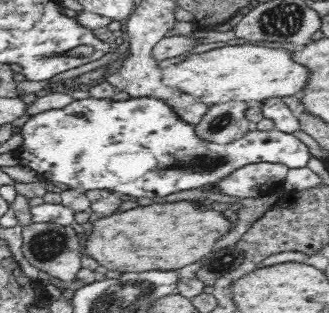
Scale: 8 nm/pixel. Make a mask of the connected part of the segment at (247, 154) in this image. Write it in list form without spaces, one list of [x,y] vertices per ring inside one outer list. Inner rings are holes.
[[[88,97],[75,100],[66,108],[45,110],[31,116],[24,126],[21,135],[23,142],[16,149],[19,164],[28,166],[37,172],[41,179],[52,183],[67,184],[70,189],[112,190],[126,198],[154,198],[168,196],[179,190],[192,190],[200,186],[216,185],[231,172],[256,162],[279,162],[291,169],[304,168],[312,157],[308,147],[290,133],[276,128],[271,131],[254,129],[240,140],[218,145],[198,139],[194,126],[178,119],[178,115],[166,103],[156,98],[129,98],[122,101]],[[82,113],[81,117],[76,114]]]

